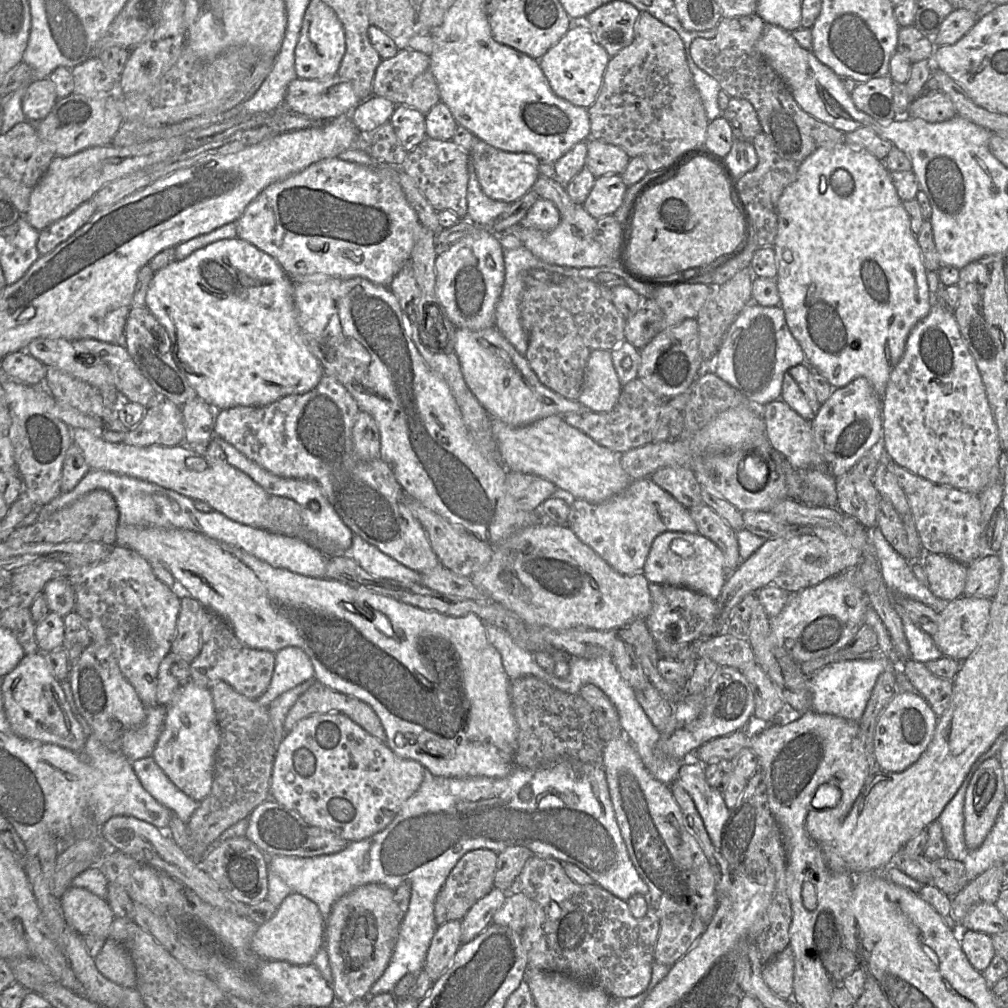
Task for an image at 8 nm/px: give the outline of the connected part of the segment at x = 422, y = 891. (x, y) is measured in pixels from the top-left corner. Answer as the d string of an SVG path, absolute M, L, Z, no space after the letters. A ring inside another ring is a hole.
M562 759L558 762L556 762L555 764L553 764L552 766L549 767L544 767L544 768L538 768L538 769L527 769L527 768L514 768L507 776L503 777L503 778L489 778L489 777L467 777L467 778L446 778L446 777L437 777L432 775L429 771L427 771L427 769L425 768L425 774L424 774L424 779L420 785L420 787L417 789L417 791L405 802L405 804L403 805L403 807L401 808L400 812L397 814L397 816L394 818L394 820L382 831L368 837L365 838L363 840L357 841L357 842L350 842L349 845L343 849L340 852L337 852L335 854L329 854L329 855L321 855L321 856L315 856L315 857L306 857L306 858L302 858L302 857L293 857L293 856L280 856L280 855L274 855L274 856L267 856L268 858L268 863L271 869L273 869L279 876L280 878L291 888L293 893L299 893L305 897L307 897L308 899L310 899L311 901L313 901L314 903L316 903L316 905L318 906L323 919L324 919L324 923L325 923L325 928L326 928L326 922L327 919L330 915L330 912L332 910L332 907L334 905L334 903L341 898L342 896L344 896L345 894L347 894L348 892L350 892L351 890L362 886L362 885L366 885L366 884L371 884L371 883L376 883L376 884L382 884L387 886L388 888L392 889L392 890L396 890L400 885L402 885L403 883L409 883L411 886L411 896L410 896L410 900L409 900L409 904L408 904L408 908L407 911L404 915L404 918L401 922L401 925L399 927L399 933L398 933L398 937L396 940L396 944L393 950L393 954L391 956L391 959L389 961L389 964L387 966L387 968L385 969L383 975L373 984L373 986L370 989L369 995L377 995L377 994L381 994L381 993L392 993L393 989L395 987L395 985L407 974L411 974L411 973L419 973L423 967L424 967L424 963L425 963L425 958L426 958L426 954L428 951L428 948L430 946L431 940L433 938L433 935L437 929L437 924L435 922L435 918L434 918L434 905L435 905L435 900L436 900L436 896L439 892L439 890L441 889L443 883L445 882L446 878L448 877L449 873L451 872L451 870L454 868L454 866L456 865L456 863L459 861L459 859L466 854L467 852L470 852L472 850L476 850L476 849L487 849L487 850L491 850L495 853L500 853L502 851L504 851L506 848L508 847L512 847L512 846L524 846L526 848L528 848L533 854L535 855L539 855L542 857L547 857L547 858L553 858L557 861L559 861L560 863L571 863L574 864L575 866L577 866L578 868L580 868L582 871L584 871L589 877L591 877L594 880L594 883L598 884L599 886L601 886L603 889L607 890L608 892L610 892L611 894L613 894L614 896L618 897L621 900L624 901L628 901L628 899L635 895L635 894L641 894L645 897L647 904L648 904L648 913L650 913L651 911L651 898L650 898L650 892L649 892L649 887L648 885L644 882L644 880L639 876L638 872L636 871L636 868L634 867L632 861L630 860L626 845L624 843L624 840L622 838L618 823L616 821L616 817L615 817L615 812L613 809L613 804L609 795L609 791L608 791L608 786L607 786L607 781L606 781L606 777L605 777L605 772L604 769L602 767L602 761L600 763L586 763L586 762L580 762L577 760L573 760L573 759Z

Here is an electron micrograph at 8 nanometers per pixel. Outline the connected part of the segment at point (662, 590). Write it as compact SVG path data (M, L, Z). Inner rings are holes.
M649 582L652 610L646 623L654 638L660 658L671 658L693 641L710 638L718 616L718 601L683 586Z

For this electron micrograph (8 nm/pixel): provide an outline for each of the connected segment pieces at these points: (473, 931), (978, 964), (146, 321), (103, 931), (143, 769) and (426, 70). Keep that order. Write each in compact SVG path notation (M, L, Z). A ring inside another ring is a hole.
M493 887L479 899L461 920L461 944L483 932L491 923L495 912L505 903L508 892Z
M962 930L960 944L970 964L981 973L996 954L991 936L984 932Z
M146 307L130 309L123 345L140 372L160 397L168 399L181 408L197 397L197 393L173 359L170 338L166 330Z
M73 885L59 900L65 921L79 934L108 938L115 916L106 900Z
M152 755L131 762L131 766L143 787L160 804L188 823L200 802L182 792L155 762Z
M402 48L395 56L382 59L374 75L372 96L386 98L397 106L411 107L426 115L434 105L440 102L429 56L410 48Z

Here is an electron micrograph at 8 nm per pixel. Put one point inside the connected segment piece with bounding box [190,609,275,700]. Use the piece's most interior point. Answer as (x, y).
(222, 657)

